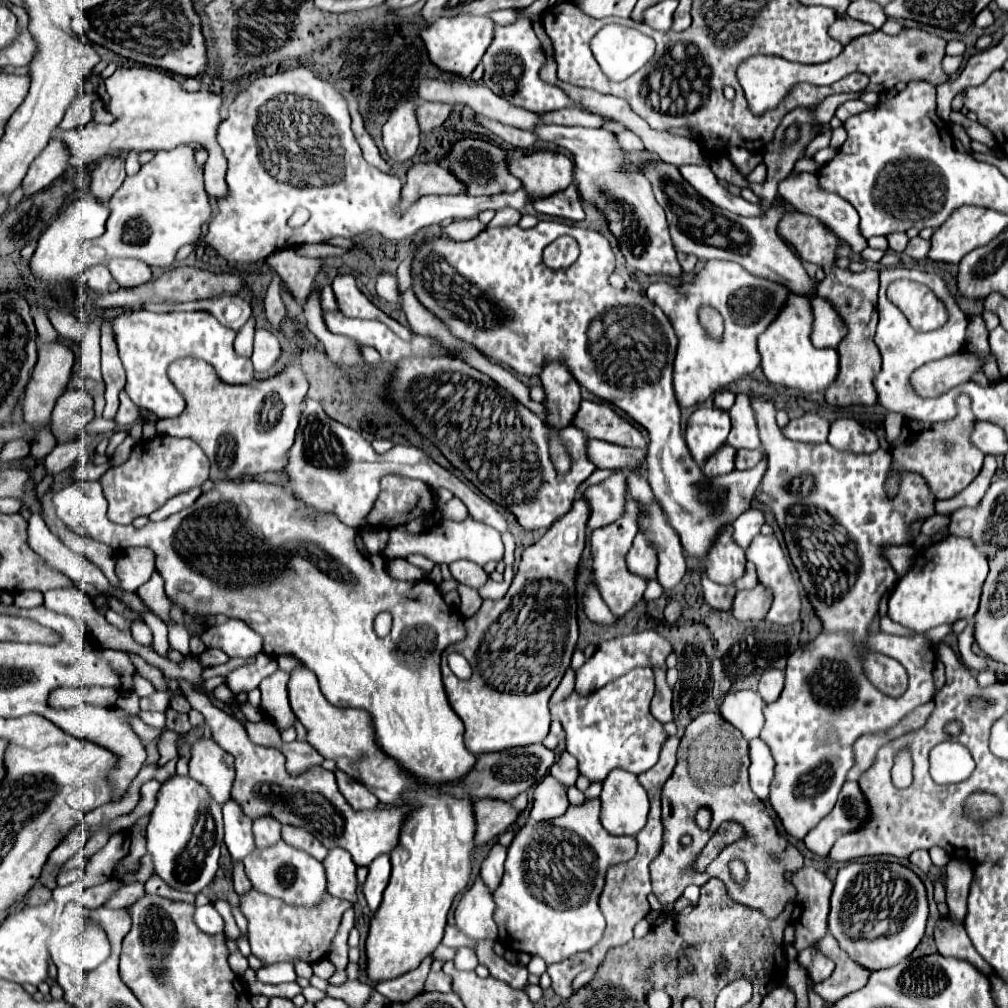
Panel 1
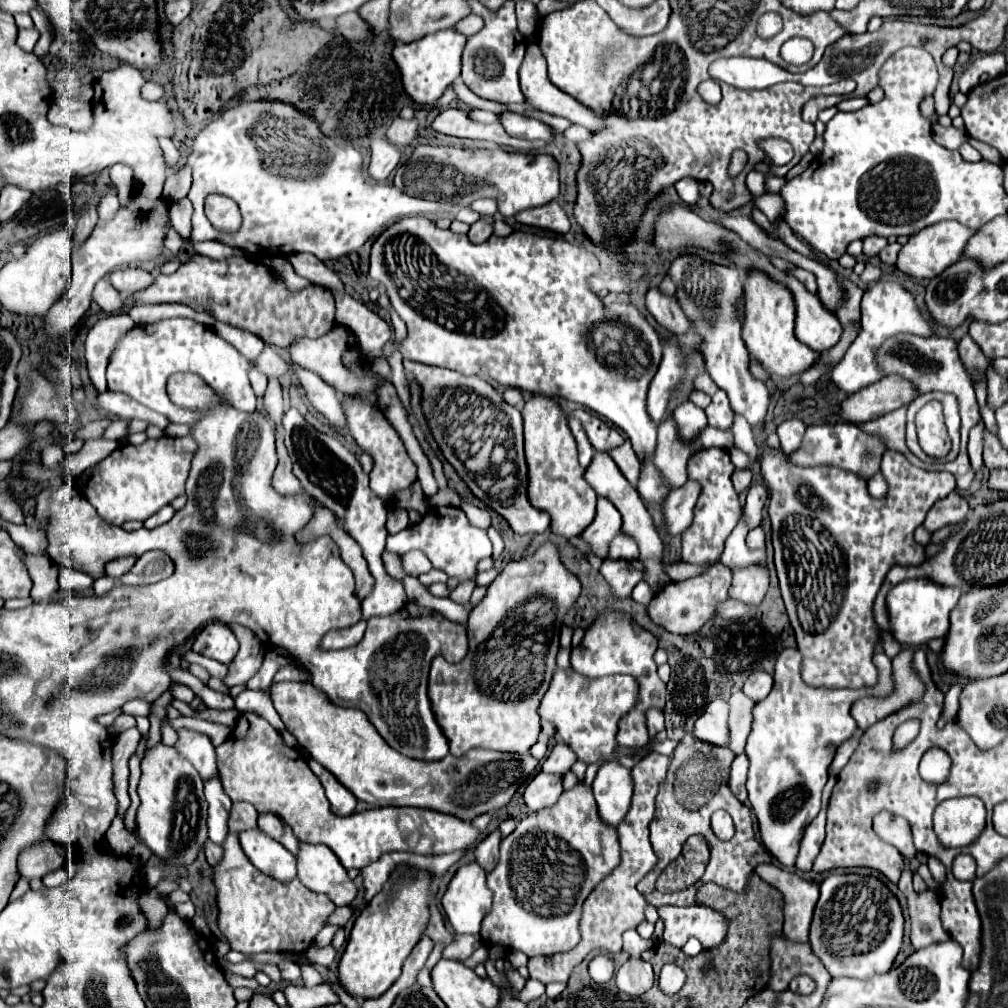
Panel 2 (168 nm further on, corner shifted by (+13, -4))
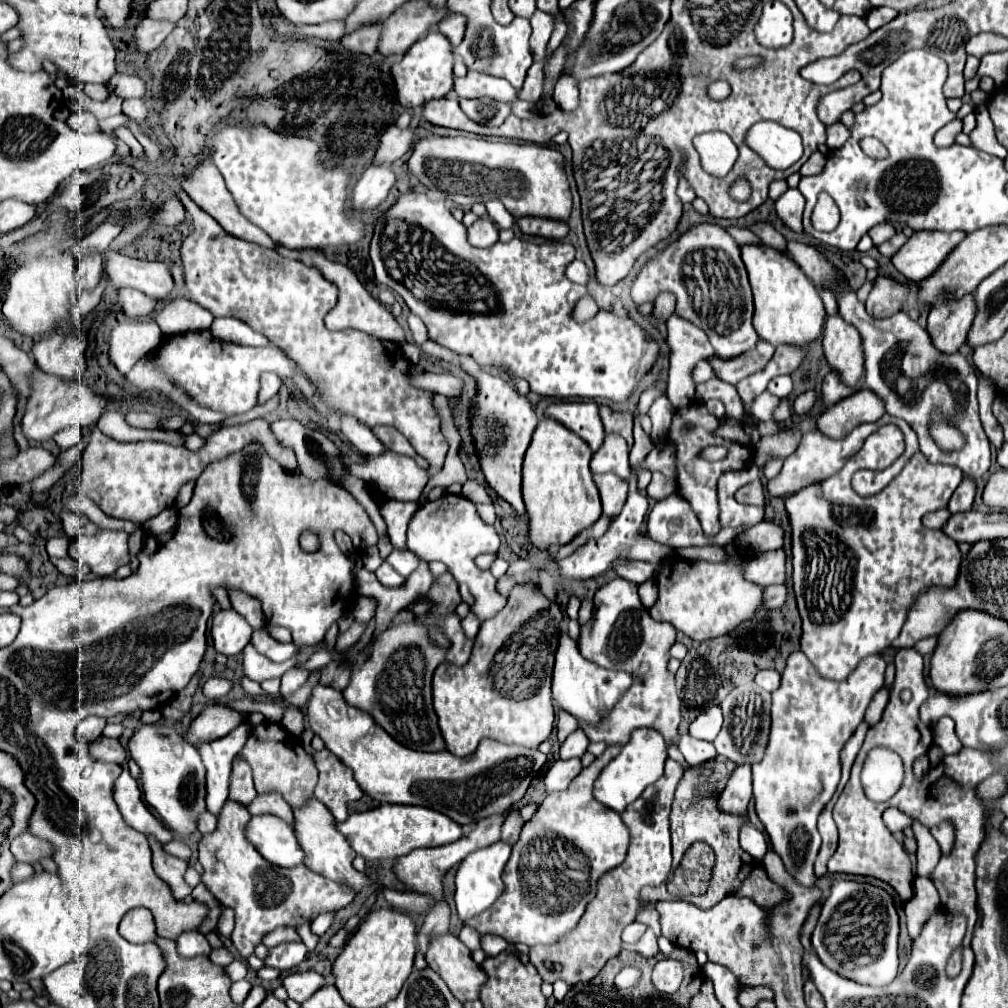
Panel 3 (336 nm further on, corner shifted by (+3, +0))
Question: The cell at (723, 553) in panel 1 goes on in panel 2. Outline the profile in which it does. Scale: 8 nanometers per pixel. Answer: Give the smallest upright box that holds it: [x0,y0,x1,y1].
[682,448,742,566]

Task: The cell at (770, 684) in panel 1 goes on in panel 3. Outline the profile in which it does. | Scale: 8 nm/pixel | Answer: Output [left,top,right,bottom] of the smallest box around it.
[756,670,780,692]

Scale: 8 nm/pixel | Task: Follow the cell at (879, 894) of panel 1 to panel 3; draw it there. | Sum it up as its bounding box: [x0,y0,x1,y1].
[812,880,898,986]

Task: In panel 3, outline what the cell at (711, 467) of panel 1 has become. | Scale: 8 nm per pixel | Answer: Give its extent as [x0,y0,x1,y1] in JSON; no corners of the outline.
[646,494,748,550]

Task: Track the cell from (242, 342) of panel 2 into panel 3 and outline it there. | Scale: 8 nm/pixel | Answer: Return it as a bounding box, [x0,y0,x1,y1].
[210,318,268,346]

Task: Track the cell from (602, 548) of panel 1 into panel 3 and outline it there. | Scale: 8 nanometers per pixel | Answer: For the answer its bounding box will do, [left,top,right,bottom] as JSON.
[594,474,628,516]

